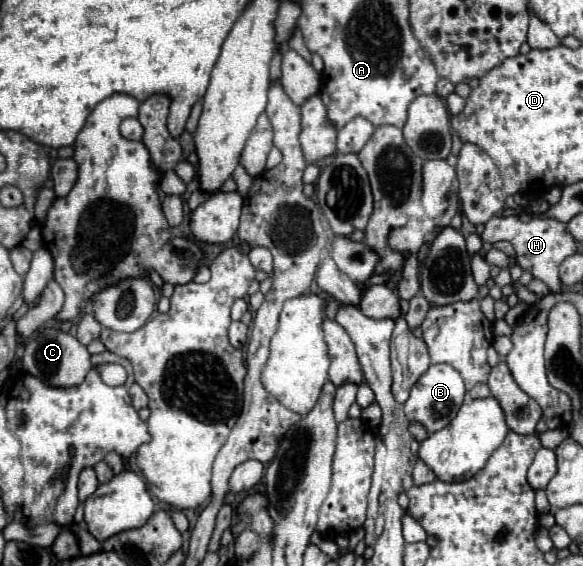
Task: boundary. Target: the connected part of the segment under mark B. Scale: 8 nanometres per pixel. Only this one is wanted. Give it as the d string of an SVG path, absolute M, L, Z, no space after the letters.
M431 364L429 370L419 378L415 388L411 388L409 400L403 404L403 412L409 422L421 422L429 432L445 428L459 412L465 398L465 384L461 374L449 364Z

